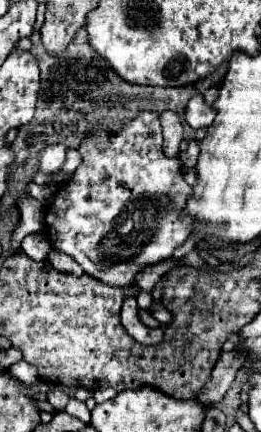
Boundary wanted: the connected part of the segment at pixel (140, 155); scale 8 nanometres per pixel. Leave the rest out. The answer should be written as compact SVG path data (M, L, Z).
M151 111L139 113L139 117L129 121L119 135L109 137L105 131L89 135L79 147L83 165L75 171L71 183L59 187L51 207L47 209L45 227L51 245L71 255L83 267L85 275L109 287L131 285L141 267L169 259L171 253L189 237L191 219L181 217L181 211L191 195L191 185L183 179L181 161L177 157L165 159L161 143L161 123L157 113Z

